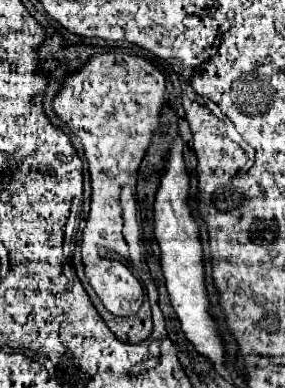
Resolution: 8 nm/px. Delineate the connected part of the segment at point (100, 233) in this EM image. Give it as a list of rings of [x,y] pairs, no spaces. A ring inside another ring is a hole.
[[[105,53],[99,57],[93,57],[87,65],[83,65],[79,71],[67,77],[63,89],[55,97],[55,111],[57,115],[67,121],[69,129],[83,141],[87,163],[89,163],[89,173],[91,173],[91,211],[89,219],[83,230],[81,240],[81,252],[83,261],[83,251],[91,253],[91,247],[107,247],[121,257],[127,257],[127,243],[121,235],[123,227],[123,217],[121,217],[121,187],[129,185],[135,187],[137,181],[137,169],[139,163],[151,143],[153,131],[159,127],[159,111],[163,105],[163,93],[165,93],[165,79],[163,73],[147,59],[137,57],[137,55],[125,55],[125,53]]]

